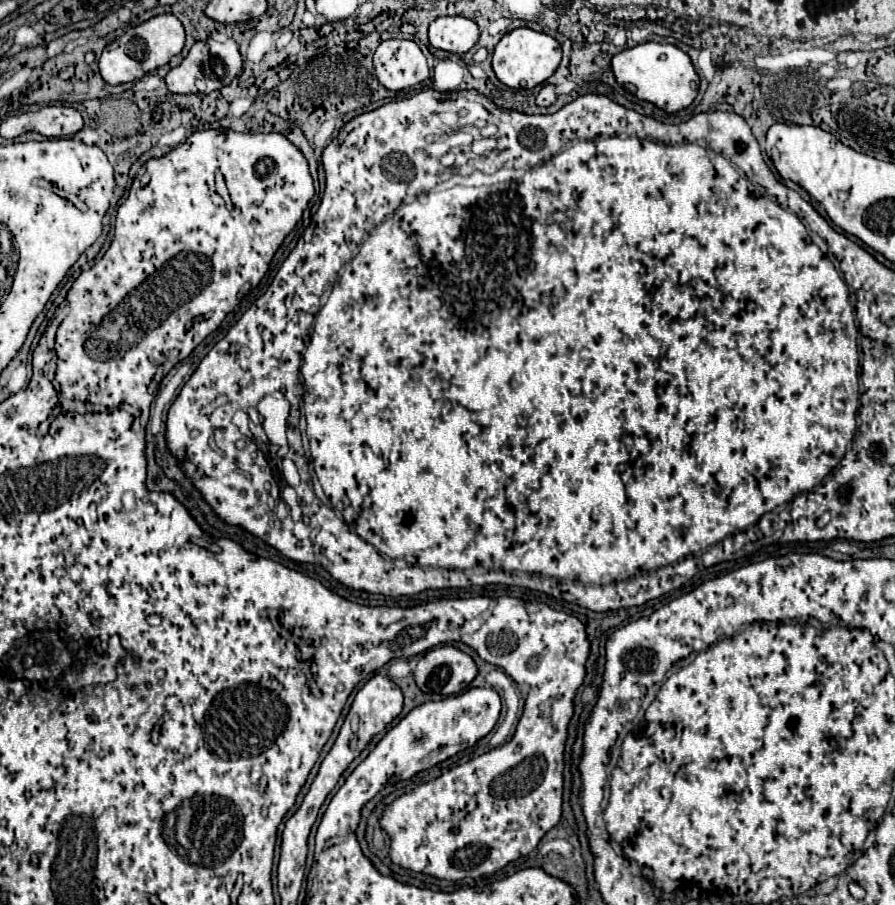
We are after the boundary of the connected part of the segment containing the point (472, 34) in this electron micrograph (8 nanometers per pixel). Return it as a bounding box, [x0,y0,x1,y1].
[429,17,479,53]

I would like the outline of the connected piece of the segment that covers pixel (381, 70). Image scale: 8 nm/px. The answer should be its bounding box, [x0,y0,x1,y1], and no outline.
[373,39,429,91]

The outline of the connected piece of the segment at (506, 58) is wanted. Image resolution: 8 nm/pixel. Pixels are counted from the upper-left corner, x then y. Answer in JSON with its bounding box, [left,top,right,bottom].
[493,27,561,89]

